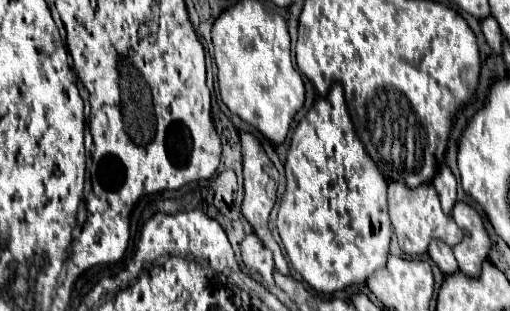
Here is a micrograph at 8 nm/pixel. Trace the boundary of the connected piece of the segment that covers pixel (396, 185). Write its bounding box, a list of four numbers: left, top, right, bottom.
[388,181,450,257]

